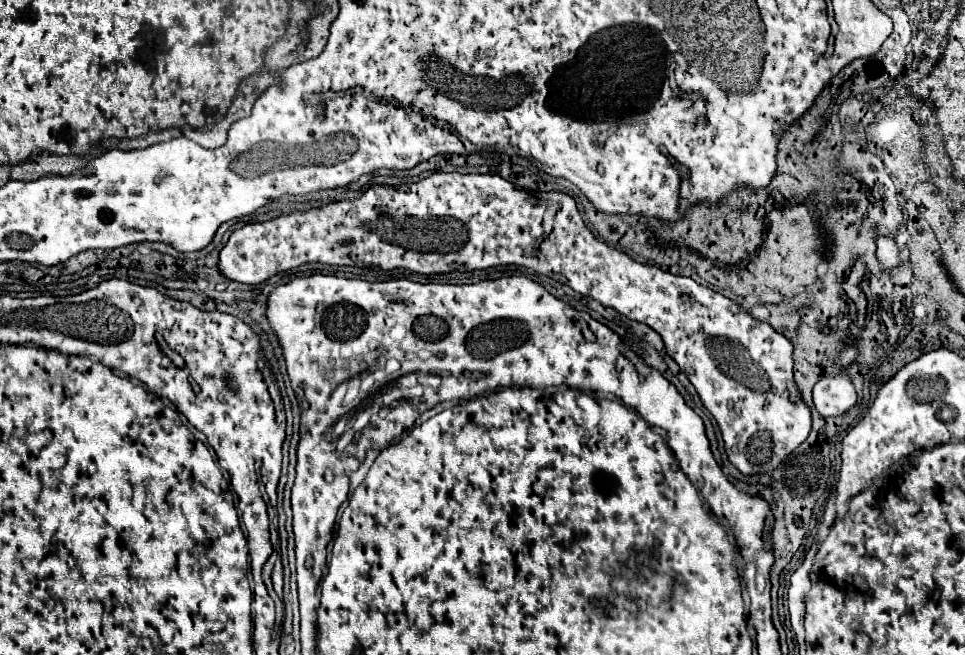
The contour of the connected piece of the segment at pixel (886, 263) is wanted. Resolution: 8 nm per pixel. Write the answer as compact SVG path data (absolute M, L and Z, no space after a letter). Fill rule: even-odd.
M878 238L878 260L882 264L884 270L888 268L894 268L900 264L900 258L898 258L898 246L892 238Z

